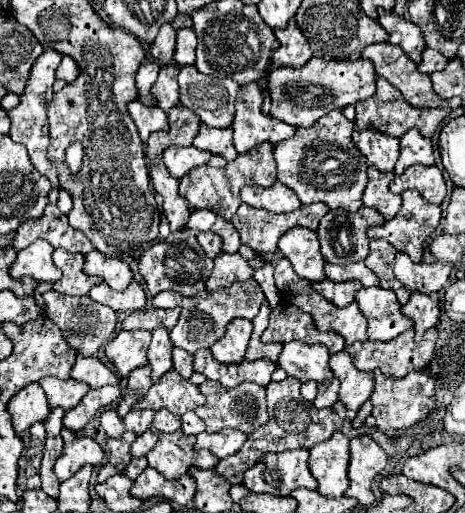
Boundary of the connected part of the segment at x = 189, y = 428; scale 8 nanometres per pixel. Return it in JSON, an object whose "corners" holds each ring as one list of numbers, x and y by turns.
{"corners":[[194,412,182,414,180,420,182,420,182,430,186,434,200,434,200,432,204,432,204,422]]}

